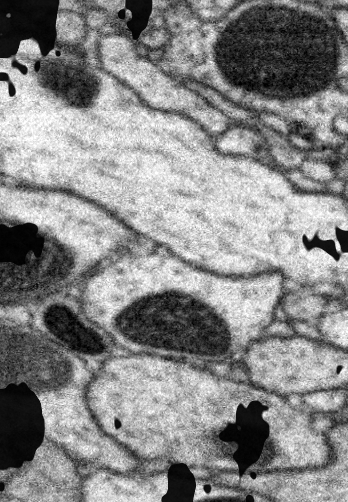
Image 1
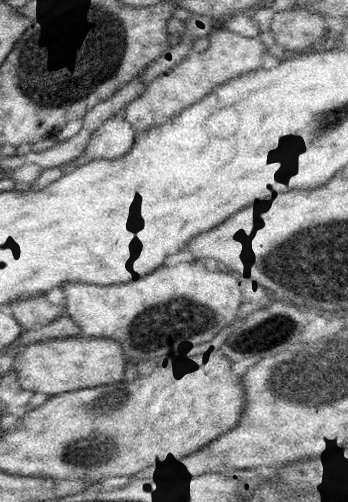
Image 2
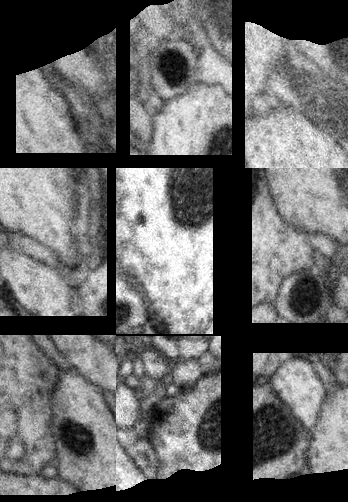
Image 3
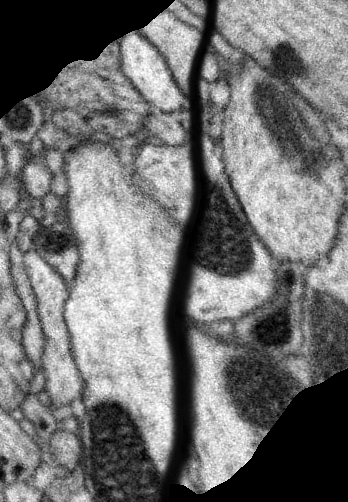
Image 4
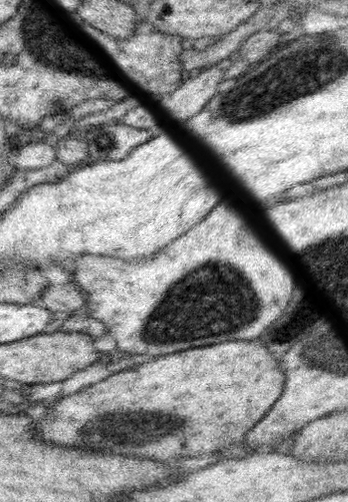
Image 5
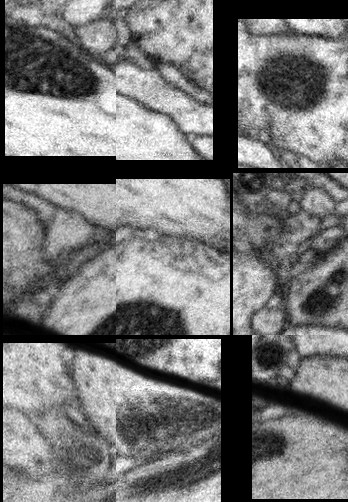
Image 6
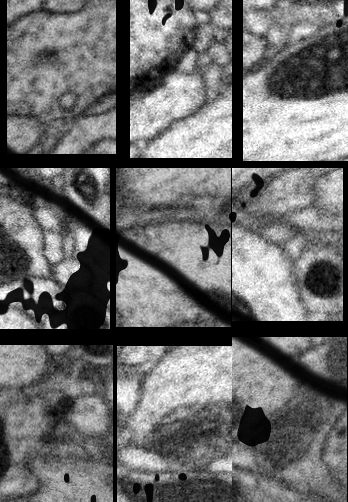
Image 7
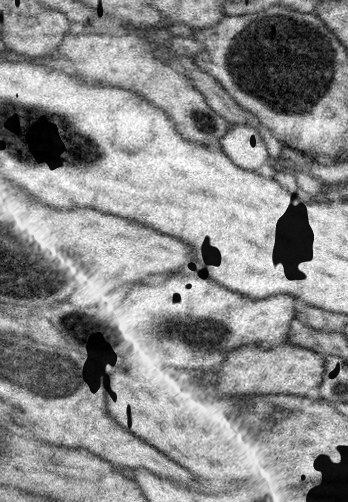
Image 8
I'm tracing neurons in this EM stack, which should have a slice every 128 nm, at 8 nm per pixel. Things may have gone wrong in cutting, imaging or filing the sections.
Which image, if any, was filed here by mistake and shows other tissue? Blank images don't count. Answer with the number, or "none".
none

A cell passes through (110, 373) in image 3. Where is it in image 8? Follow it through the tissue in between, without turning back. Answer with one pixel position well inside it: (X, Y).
(118, 59)

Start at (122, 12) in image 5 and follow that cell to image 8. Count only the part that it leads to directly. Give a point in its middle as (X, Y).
(196, 8)

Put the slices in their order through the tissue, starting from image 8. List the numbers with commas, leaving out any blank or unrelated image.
8, 2, 1, 5, 4, 6, 7, 3

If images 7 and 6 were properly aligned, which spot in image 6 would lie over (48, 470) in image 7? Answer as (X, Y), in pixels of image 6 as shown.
(326, 439)

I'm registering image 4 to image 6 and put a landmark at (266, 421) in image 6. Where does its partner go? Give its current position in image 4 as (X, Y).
(273, 78)

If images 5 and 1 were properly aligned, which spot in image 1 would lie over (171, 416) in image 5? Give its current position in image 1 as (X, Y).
(185, 424)

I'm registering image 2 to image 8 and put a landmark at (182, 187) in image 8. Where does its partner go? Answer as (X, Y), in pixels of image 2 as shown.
(177, 185)

